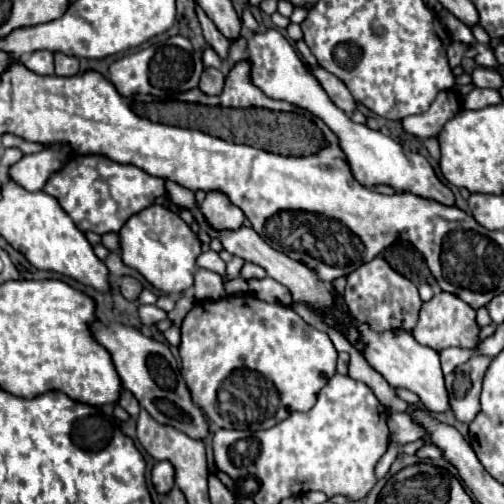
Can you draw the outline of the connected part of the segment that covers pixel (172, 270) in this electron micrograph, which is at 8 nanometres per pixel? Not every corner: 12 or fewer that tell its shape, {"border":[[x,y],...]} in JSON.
{"border":[[147,206],[123,224],[123,264],[151,286],[193,286],[201,240],[177,212]]}

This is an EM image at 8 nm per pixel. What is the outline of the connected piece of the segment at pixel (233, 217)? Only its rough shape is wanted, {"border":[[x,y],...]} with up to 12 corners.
{"border":[[209,192],[199,210],[217,232],[239,230],[243,212],[221,192]]}

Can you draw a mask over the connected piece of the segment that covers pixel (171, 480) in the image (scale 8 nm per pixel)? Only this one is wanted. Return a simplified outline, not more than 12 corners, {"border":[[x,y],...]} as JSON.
{"border":[[167,460],[157,462],[151,480],[159,494],[175,486],[175,468]]}

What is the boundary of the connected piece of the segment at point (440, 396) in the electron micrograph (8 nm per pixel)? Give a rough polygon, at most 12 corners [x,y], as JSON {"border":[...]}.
{"border":[[353,324],[365,360],[429,412],[449,410],[439,354],[409,332]]}

